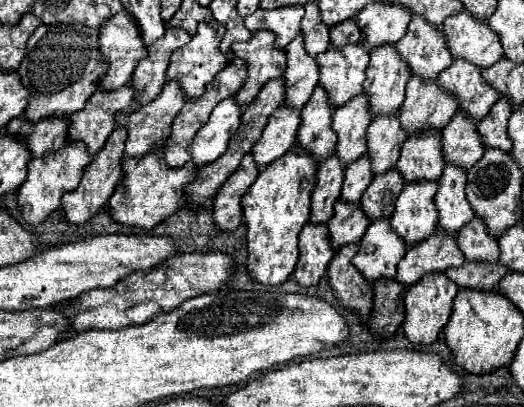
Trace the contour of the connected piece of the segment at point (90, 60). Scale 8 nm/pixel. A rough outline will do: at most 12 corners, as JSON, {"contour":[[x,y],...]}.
{"contour":[[38,26],[18,68],[24,118],[68,118],[108,64],[98,30]]}

